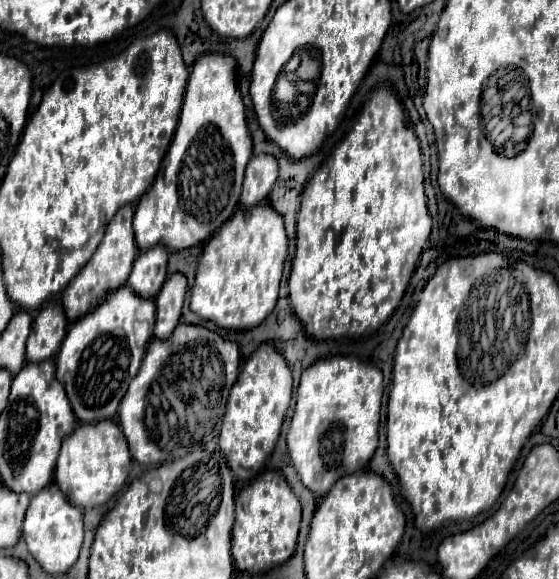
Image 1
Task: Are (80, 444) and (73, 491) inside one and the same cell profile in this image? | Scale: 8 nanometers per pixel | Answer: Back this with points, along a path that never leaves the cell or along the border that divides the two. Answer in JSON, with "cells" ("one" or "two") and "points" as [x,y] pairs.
{"cells":"one","points":[[78,468]]}

